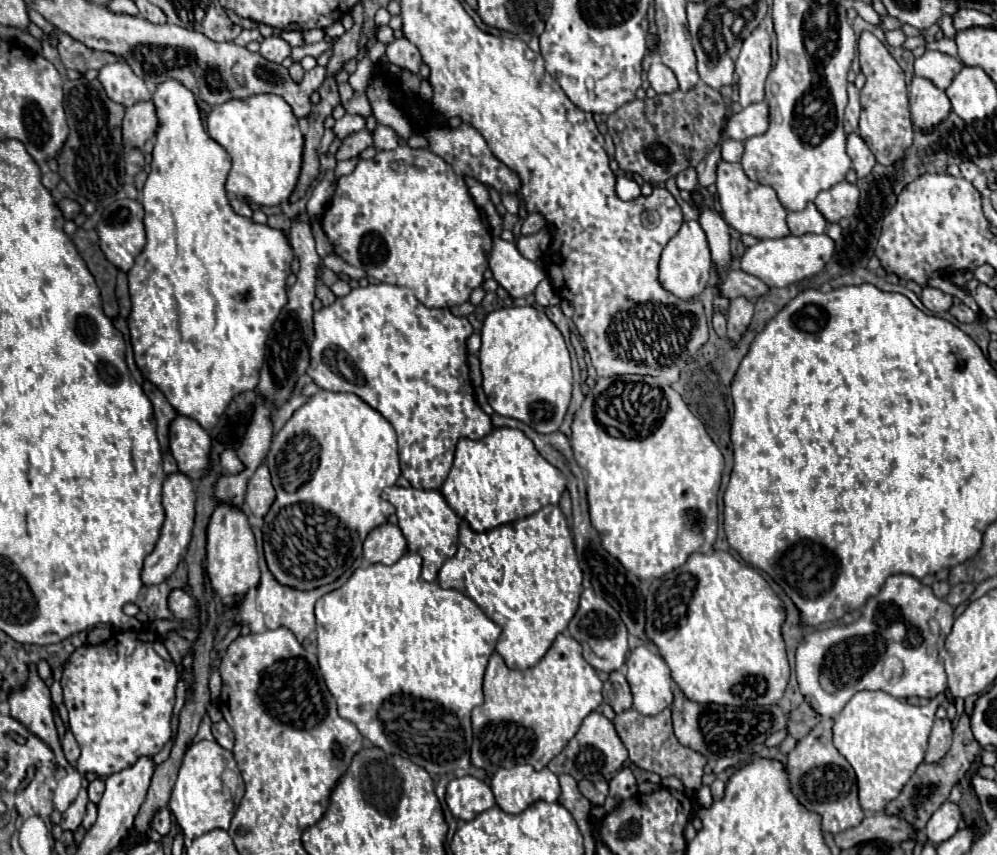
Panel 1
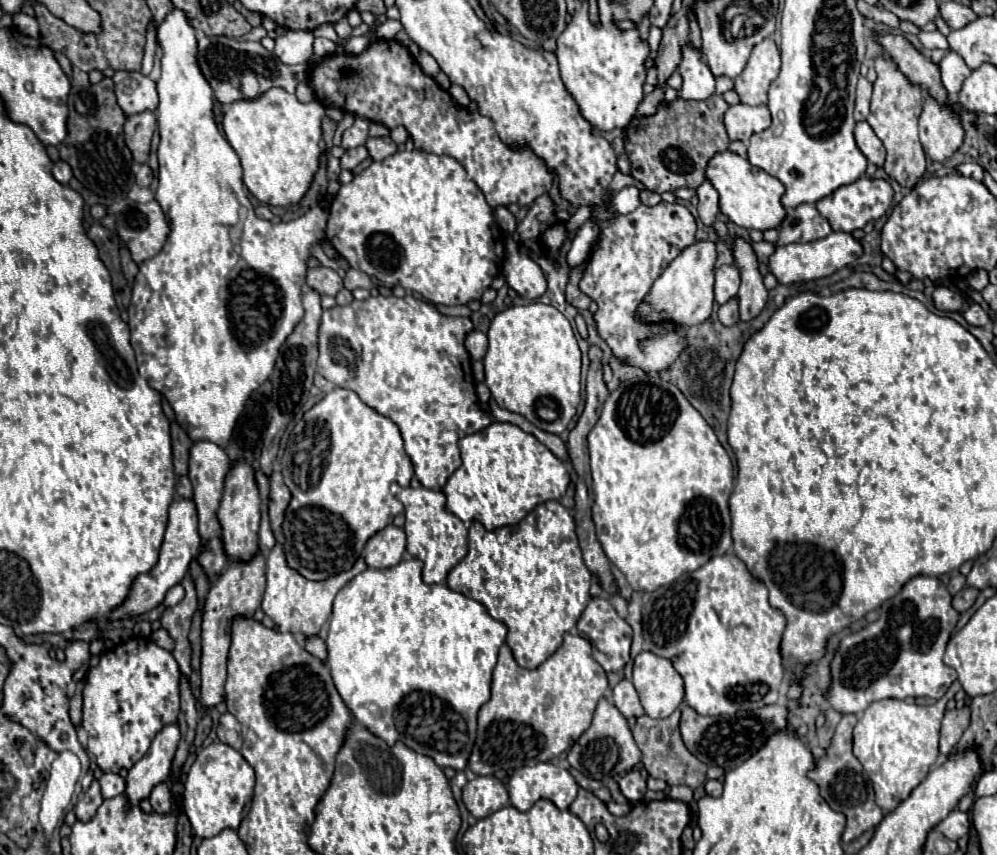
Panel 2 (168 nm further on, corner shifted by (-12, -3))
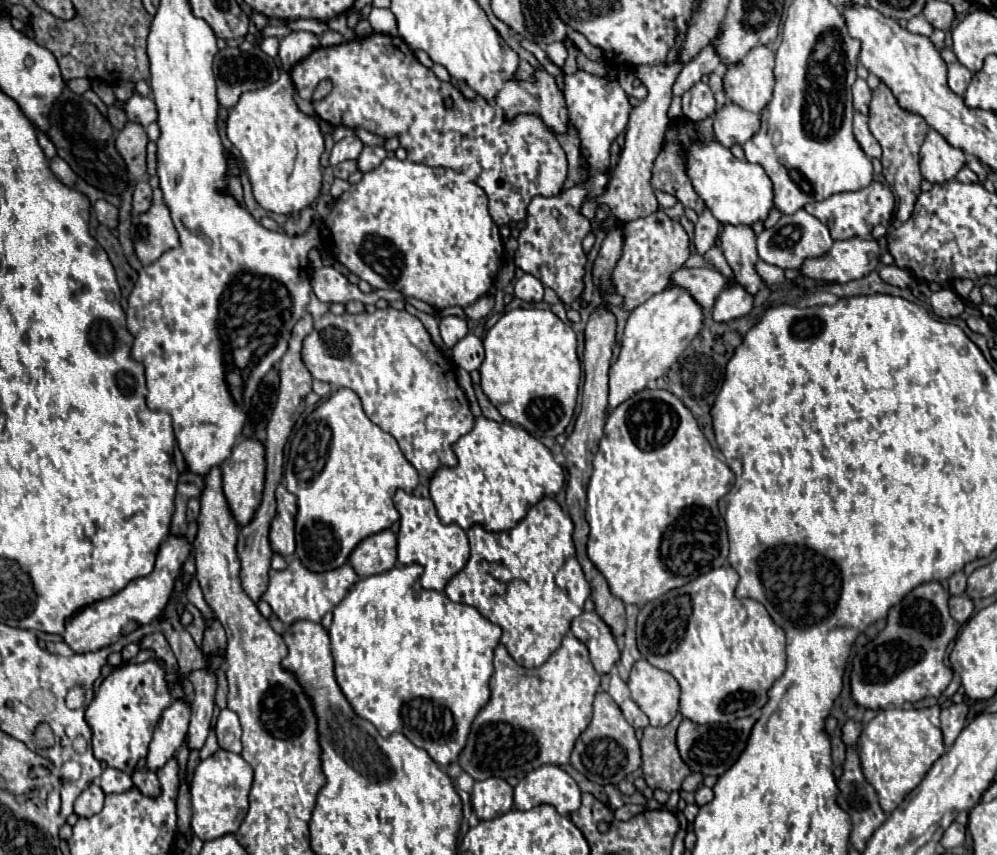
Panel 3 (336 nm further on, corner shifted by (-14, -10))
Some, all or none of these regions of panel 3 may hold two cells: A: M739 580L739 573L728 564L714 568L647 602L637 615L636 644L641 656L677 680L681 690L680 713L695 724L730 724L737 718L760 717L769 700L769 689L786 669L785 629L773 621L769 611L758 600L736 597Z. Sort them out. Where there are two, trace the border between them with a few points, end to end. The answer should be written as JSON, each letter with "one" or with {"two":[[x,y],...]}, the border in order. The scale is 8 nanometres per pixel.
{"A":"one"}

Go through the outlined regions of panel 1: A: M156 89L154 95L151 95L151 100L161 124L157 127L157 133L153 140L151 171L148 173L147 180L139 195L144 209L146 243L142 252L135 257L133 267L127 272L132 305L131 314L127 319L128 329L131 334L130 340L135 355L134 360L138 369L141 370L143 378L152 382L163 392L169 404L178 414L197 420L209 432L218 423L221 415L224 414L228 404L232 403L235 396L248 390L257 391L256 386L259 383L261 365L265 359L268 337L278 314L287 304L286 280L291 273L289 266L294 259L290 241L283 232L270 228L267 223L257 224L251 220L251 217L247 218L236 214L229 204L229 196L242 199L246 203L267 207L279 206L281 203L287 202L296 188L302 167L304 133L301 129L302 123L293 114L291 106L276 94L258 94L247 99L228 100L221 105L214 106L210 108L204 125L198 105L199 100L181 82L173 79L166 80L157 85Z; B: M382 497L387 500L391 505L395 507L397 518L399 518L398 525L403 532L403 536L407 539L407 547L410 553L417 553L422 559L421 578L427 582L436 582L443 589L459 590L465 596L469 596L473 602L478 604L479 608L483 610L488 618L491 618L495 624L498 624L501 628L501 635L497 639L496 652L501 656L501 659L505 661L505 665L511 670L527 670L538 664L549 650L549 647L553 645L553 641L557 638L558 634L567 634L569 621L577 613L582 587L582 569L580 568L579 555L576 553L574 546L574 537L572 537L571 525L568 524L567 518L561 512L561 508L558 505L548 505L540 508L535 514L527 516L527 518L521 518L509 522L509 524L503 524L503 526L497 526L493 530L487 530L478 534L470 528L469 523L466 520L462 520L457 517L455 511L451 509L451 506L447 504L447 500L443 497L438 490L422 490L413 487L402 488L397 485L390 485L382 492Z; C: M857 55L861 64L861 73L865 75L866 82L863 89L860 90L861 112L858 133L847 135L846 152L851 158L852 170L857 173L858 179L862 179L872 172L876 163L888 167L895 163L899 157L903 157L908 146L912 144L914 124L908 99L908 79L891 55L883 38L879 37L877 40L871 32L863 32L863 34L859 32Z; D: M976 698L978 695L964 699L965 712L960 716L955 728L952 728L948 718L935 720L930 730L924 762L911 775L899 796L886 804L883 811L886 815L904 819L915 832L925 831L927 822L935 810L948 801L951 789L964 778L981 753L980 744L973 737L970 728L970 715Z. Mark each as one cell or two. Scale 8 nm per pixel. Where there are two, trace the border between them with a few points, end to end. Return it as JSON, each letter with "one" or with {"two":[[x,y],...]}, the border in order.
{"A":{"two":[[205,125],[205,130],[226,151],[231,160],[224,184],[225,191],[229,195]]},"B":{"two":[[460,519],[456,551],[439,568],[436,575],[437,580]]},"C":{"two":[[858,133],[868,148],[876,162]]},"D":{"two":[[953,728],[951,730],[951,743],[944,756],[932,763],[924,762]]}}

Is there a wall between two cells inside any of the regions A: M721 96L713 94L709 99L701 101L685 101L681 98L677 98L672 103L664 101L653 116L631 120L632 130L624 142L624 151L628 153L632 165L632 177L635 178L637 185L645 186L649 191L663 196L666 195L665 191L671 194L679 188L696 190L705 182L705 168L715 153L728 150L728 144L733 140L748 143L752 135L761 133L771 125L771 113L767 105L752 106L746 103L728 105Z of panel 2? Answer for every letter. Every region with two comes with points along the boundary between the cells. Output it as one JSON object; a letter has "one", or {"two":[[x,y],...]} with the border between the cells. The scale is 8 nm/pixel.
{"A":{"two":[[729,105],[724,111],[722,121],[726,135],[730,140]]}}

